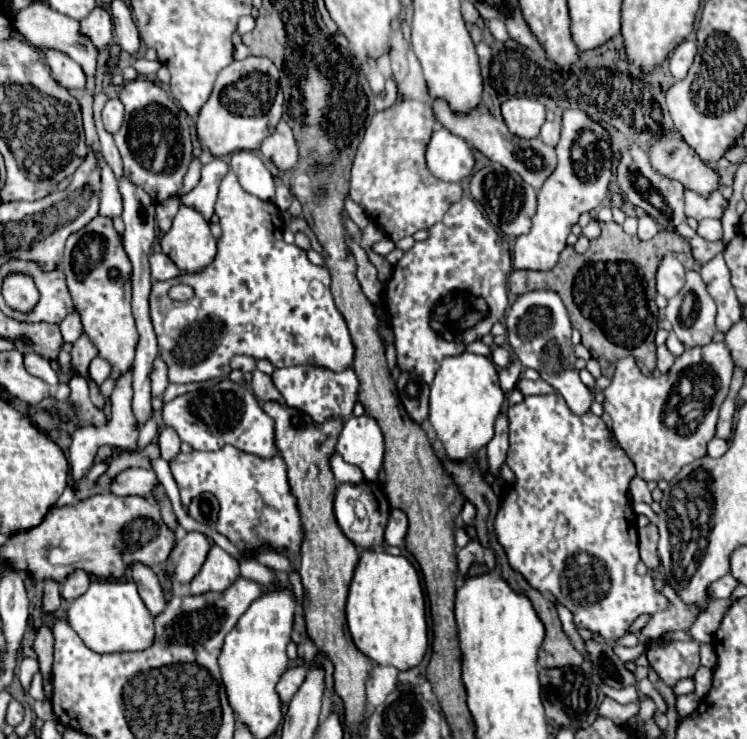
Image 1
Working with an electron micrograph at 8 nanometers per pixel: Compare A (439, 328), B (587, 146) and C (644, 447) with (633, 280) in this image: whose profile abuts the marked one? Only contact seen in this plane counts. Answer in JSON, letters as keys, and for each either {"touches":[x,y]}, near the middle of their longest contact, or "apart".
{"A":{"touches":[507,282]},"B":{"touches":[542,270]},"C":{"touches":[636,364]}}

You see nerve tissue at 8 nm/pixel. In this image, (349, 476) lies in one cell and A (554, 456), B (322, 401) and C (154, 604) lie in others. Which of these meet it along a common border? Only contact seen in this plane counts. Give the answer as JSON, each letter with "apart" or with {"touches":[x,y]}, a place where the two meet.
{"A":"apart","B":"apart","C":"apart"}

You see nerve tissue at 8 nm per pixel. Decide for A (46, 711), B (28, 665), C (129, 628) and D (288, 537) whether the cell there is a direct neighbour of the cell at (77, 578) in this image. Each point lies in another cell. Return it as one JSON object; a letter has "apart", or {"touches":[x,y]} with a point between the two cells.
{"A":"apart","B":"apart","C":{"touches":[83,592]},"D":"apart"}

